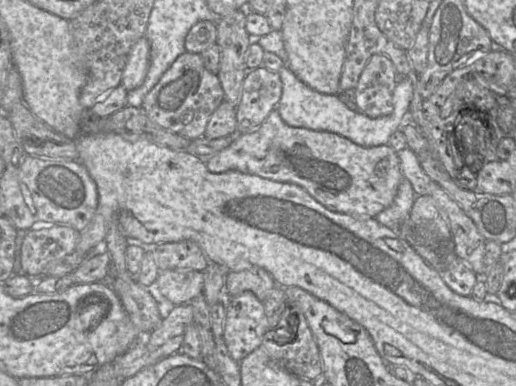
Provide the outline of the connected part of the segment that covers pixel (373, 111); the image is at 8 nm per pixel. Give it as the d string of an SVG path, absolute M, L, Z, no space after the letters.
M385 54L372 55L355 88L360 111L370 118L391 114L396 85L397 72L392 60Z

